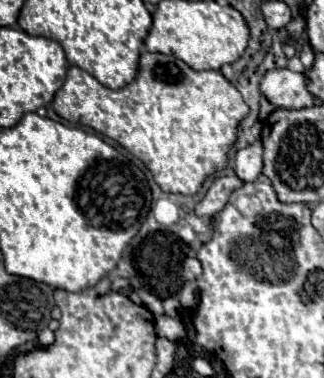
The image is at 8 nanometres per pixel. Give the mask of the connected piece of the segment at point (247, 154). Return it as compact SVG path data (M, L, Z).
M255 141L253 145L237 151L235 173L239 175L241 181L255 181L259 177L259 173L261 173L261 155L263 155L261 141Z

